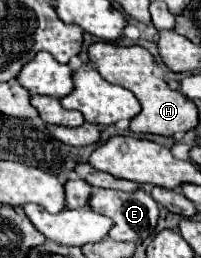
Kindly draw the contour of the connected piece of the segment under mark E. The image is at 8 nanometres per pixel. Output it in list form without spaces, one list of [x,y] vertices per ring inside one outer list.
[[[94,189],[94,199],[90,207],[114,221],[110,239],[114,241],[142,241],[152,235],[158,223],[158,203],[146,191],[114,191],[114,189]]]

